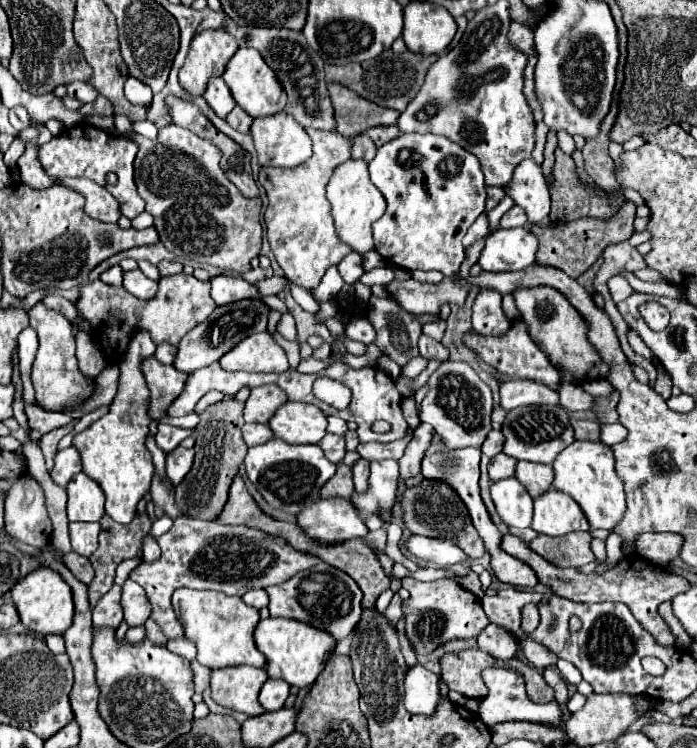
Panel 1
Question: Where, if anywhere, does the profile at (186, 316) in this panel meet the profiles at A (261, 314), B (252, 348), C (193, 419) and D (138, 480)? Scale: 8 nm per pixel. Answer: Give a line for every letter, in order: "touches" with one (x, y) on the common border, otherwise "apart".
A: touches (197, 324)
B: apart
C: apart
D: touches (132, 337)

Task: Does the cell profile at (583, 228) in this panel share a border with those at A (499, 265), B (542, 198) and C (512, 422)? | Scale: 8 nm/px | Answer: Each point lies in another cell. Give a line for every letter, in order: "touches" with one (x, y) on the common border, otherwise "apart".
A: touches (536, 240)
B: touches (539, 222)
C: apart

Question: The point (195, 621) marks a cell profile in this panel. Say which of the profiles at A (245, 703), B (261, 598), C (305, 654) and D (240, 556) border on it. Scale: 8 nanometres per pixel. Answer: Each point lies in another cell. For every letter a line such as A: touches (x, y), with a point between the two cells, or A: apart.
A: touches (238, 665)
B: touches (247, 604)
C: touches (255, 644)
D: touches (206, 589)

